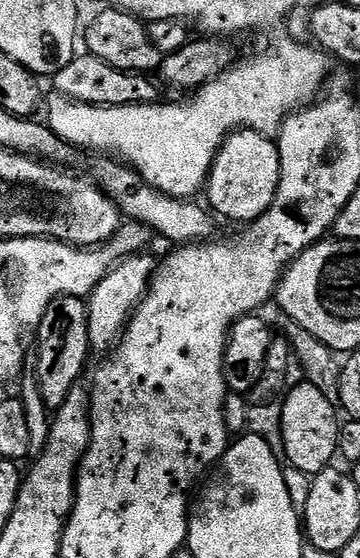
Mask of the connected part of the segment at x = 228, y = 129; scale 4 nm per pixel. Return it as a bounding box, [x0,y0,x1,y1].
[48,43,332,198]

